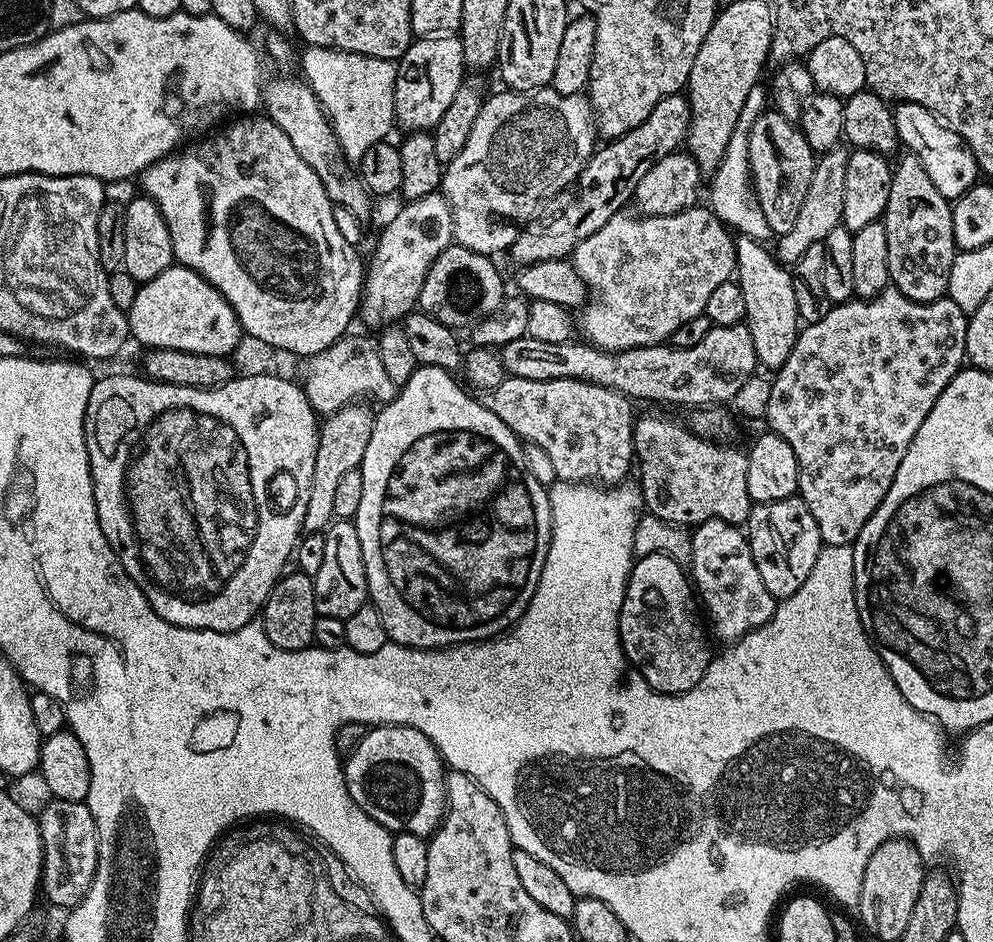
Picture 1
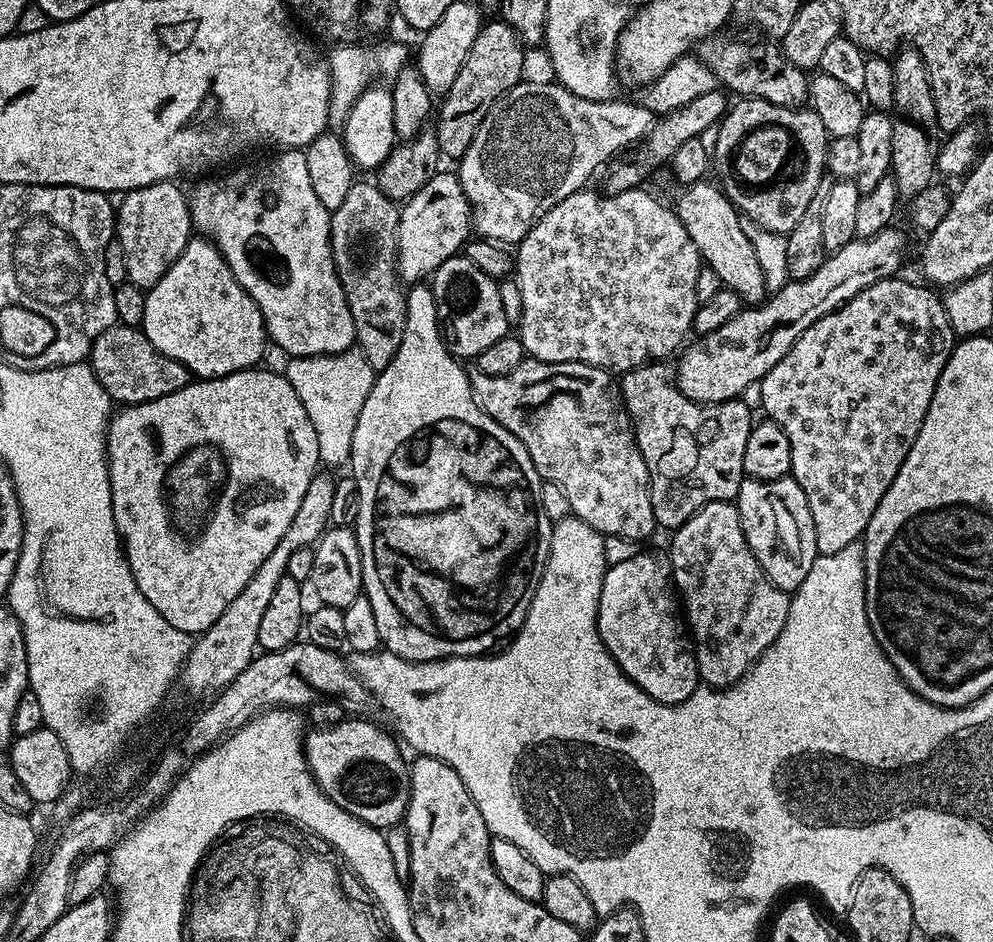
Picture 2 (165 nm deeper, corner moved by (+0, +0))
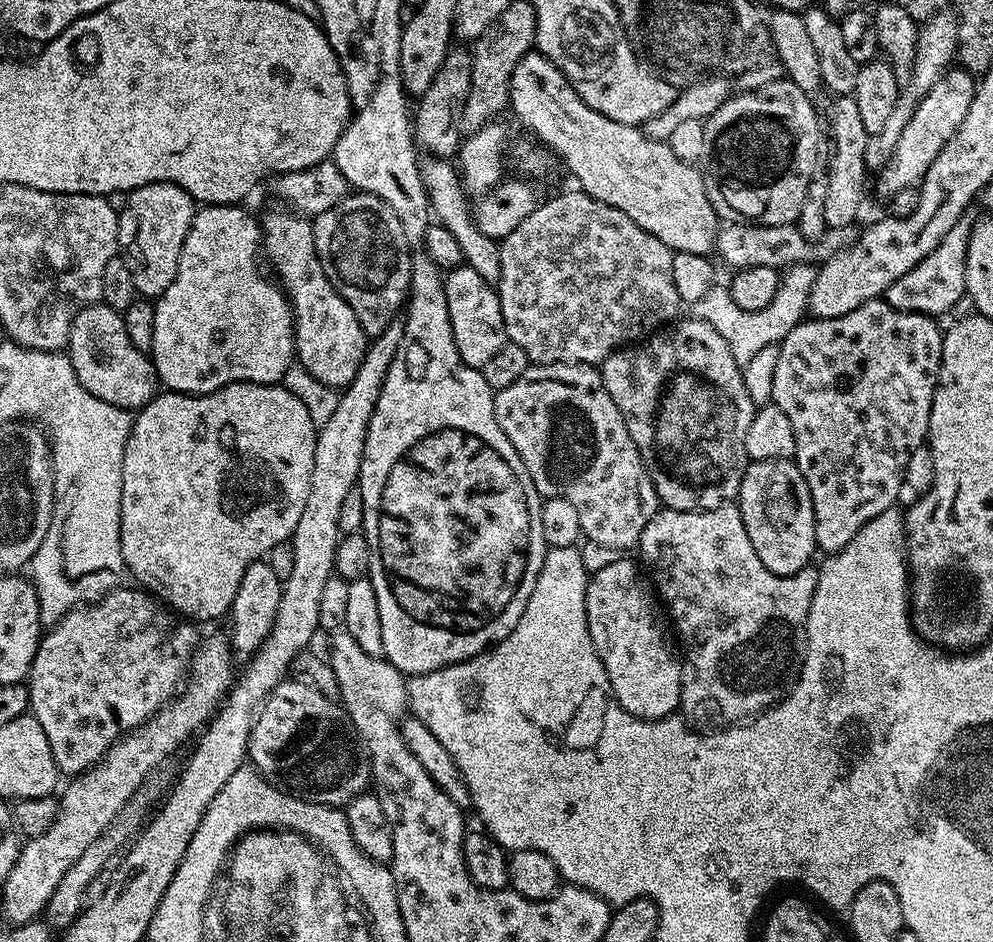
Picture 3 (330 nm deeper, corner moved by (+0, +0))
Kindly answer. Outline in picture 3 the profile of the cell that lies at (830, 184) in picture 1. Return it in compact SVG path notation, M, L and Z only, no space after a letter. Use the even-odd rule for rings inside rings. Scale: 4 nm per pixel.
M948 10L937 11L929 15L921 23L918 46L915 50L915 64L912 67L912 72L901 87L898 102L896 102L894 106L894 111L890 114L889 121L885 123L886 128L868 138L866 146L866 164L869 171L877 172L889 161L891 154L894 152L895 143L898 142L899 135L902 134L903 127L906 126L907 122L909 122L910 118L913 116L913 111L917 106L917 102L929 92L934 82L936 82L953 63L956 56L958 28L957 17Z

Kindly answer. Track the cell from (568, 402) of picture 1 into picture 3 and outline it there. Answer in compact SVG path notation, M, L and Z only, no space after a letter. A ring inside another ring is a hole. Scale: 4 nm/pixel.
M532 364L511 386L506 386L506 390L495 393L492 401L502 434L506 434L510 446L518 450L518 458L522 458L522 466L526 466L526 474L530 474L541 497L566 498L566 502L571 502L574 510L578 510L580 530L587 539L611 548L635 549L646 522L654 518L661 502L638 454L638 446L634 446L618 406L614 406L614 398L610 398L602 382L599 367L590 364Z

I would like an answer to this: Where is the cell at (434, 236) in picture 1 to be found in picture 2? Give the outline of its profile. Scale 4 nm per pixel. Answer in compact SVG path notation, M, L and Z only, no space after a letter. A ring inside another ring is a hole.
M437 171L436 176L430 178L430 182L426 182L426 186L422 186L422 190L418 190L418 194L403 201L402 207L399 209L396 270L399 272L399 279L408 286L427 281L432 272L438 270L438 266L442 266L442 262L446 262L446 258L457 255L463 249L474 232L472 205L468 203L466 194L462 190L460 177L455 171L444 171Z

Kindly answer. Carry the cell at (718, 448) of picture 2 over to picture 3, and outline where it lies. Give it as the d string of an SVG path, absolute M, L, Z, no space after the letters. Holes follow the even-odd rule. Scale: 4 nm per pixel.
M699 318L691 319L677 319L671 326L657 330L651 336L613 352L611 356L605 358L603 364L599 365L599 369L602 382L610 398L614 398L614 406L618 406L634 446L638 446L638 454L654 482L656 497L659 498L661 505L683 512L703 512L709 508L717 508L719 504L735 501L739 497L744 471L750 463L746 454L746 434L750 431L754 405L750 394L747 393L747 382L742 365L734 362L734 354L730 354L730 346L726 346L726 338L722 338L722 334L718 334L718 330L714 330L714 326L710 326L706 321Z

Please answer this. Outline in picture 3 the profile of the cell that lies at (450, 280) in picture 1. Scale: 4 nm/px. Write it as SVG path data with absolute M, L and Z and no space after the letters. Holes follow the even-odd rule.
M467 266L453 268L444 276L446 306L460 360L466 366L483 369L490 357L506 343L506 326L497 289L487 284L480 275Z

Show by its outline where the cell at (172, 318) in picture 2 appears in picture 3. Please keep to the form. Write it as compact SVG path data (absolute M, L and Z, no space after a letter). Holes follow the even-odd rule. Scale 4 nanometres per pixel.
M209 204L193 215L174 282L155 301L154 346L150 353L159 383L173 392L217 392L227 384L280 384L296 354L292 306L279 283L267 280L256 265L262 228L244 206Z

